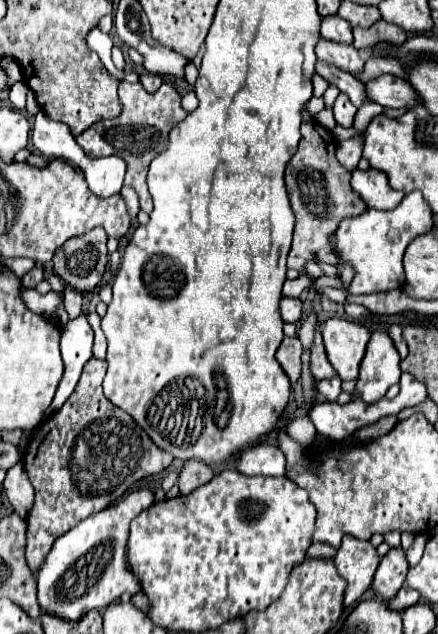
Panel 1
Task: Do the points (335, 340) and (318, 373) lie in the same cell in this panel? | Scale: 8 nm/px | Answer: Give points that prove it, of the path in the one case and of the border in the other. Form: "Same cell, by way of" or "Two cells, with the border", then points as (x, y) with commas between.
Two cells, with the border (319, 327), (328, 360), (334, 367), (334, 370), (336, 370), (337, 375)

